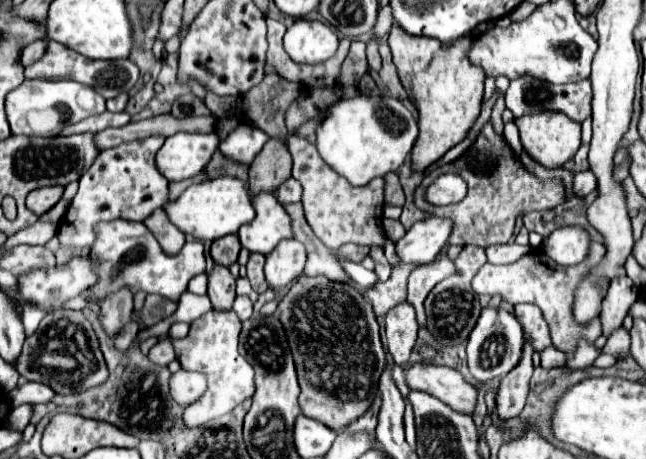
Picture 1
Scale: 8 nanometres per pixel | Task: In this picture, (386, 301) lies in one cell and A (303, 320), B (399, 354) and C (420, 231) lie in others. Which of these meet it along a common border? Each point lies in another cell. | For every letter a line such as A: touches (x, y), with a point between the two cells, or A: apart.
A: touches (371, 305)
B: touches (393, 307)
C: touches (411, 262)

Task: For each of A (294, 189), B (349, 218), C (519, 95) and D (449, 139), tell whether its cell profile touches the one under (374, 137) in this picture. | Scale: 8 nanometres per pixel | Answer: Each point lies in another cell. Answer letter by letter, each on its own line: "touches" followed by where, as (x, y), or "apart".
A: apart
B: touches (341, 175)
C: apart
D: touches (417, 134)

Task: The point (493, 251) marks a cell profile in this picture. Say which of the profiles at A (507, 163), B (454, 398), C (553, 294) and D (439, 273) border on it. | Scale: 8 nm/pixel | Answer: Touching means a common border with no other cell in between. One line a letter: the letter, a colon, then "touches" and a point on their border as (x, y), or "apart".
A: touches (497, 243)
B: apart
C: touches (508, 263)
D: apart

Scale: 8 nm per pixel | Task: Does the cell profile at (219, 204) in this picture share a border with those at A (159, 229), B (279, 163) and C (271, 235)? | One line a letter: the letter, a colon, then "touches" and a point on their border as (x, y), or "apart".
A: touches (174, 223)
B: touches (247, 188)
C: touches (252, 218)

